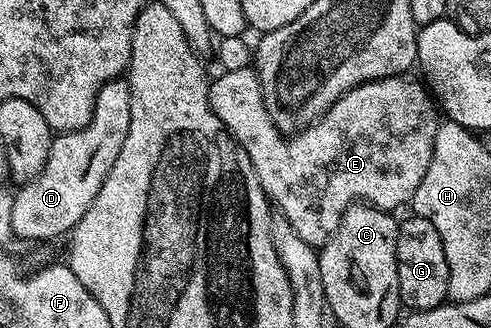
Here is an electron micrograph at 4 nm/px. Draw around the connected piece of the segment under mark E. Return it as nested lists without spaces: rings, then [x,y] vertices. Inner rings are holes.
[[[252,66],[221,71],[218,76],[209,85],[209,104],[215,117],[219,117],[226,131],[245,150],[247,157],[251,157],[265,198],[290,223],[291,229],[314,249],[321,248],[331,233],[335,233],[341,214],[352,203],[370,203],[380,211],[392,212],[393,207],[401,207],[404,203],[406,206],[415,189],[419,189],[419,181],[423,181],[423,173],[427,173],[431,163],[439,122],[438,108],[420,82],[412,83],[409,77],[394,77],[360,83],[339,97],[339,101],[335,101],[317,122],[309,124],[304,131],[288,135],[271,121],[263,101],[261,83]]]

